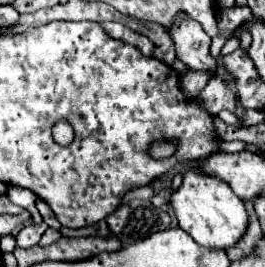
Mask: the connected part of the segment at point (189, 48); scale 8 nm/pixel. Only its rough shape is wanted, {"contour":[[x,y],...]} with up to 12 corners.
{"contour":[[197,21],[173,29],[177,59],[189,71],[215,73],[211,39]]}

